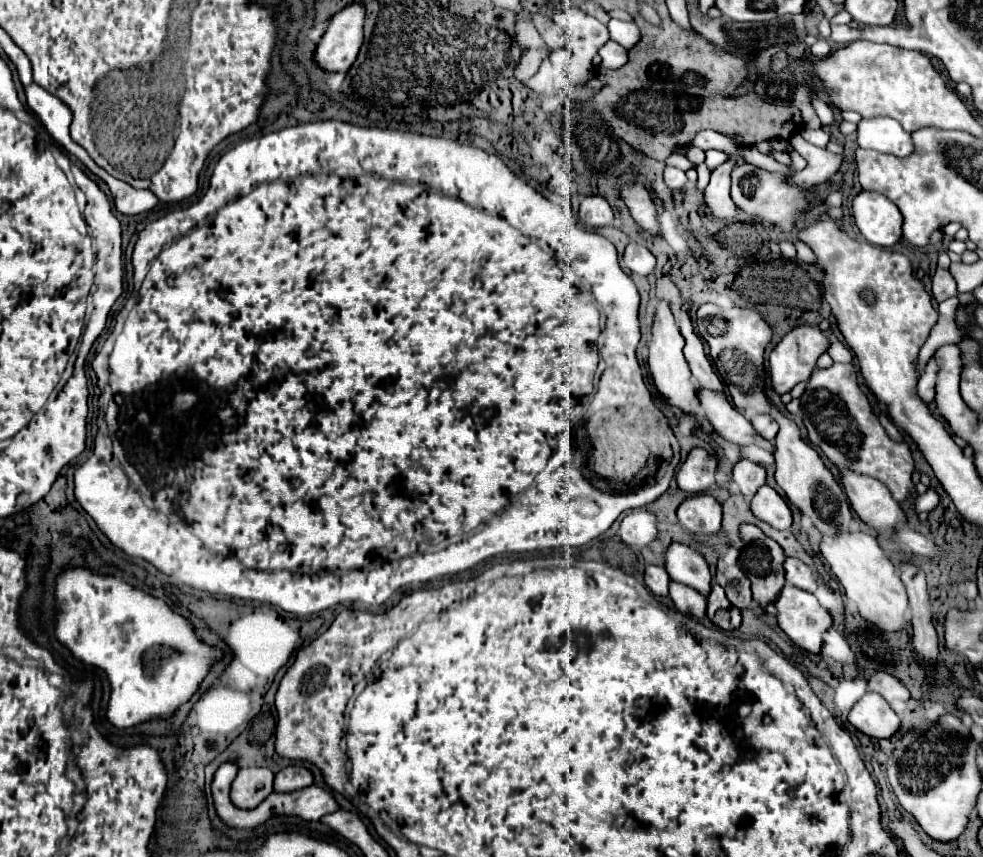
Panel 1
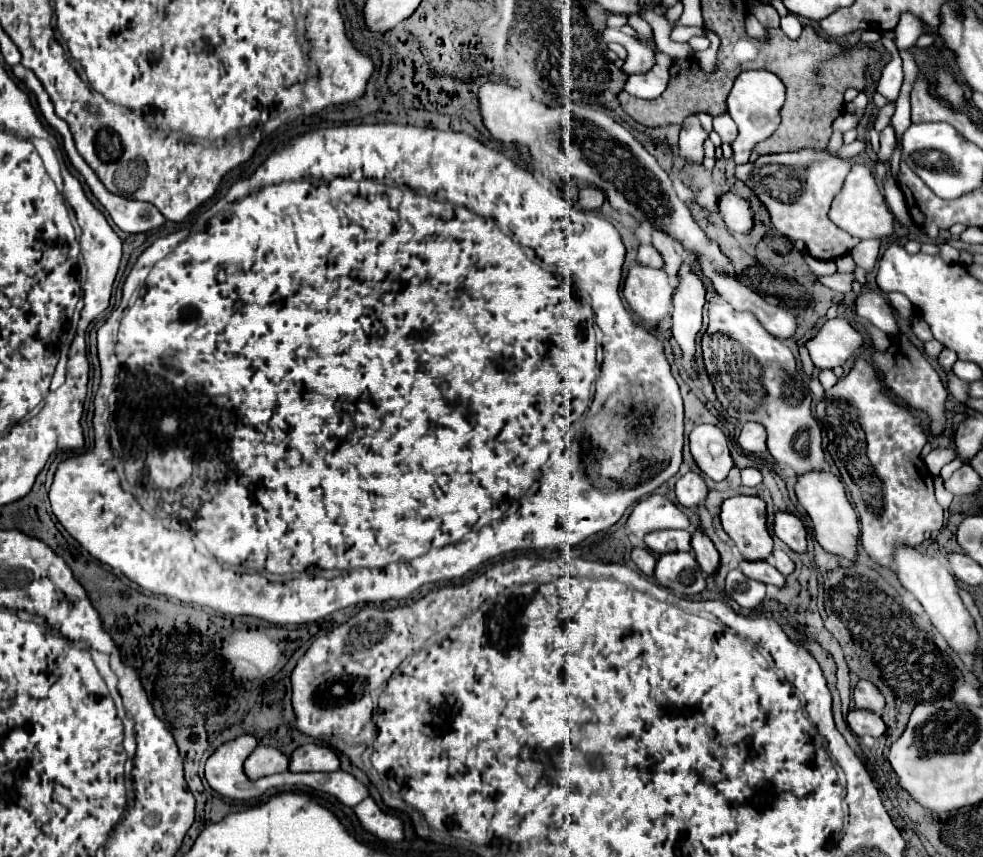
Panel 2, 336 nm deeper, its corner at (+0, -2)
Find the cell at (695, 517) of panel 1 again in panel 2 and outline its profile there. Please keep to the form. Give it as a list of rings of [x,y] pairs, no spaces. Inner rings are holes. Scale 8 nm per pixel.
[[[687,472],[685,476],[681,476],[677,480],[675,492],[677,492],[679,504],[683,504],[685,508],[693,508],[693,506],[699,506],[705,500],[707,484],[705,484],[705,480],[699,474]]]

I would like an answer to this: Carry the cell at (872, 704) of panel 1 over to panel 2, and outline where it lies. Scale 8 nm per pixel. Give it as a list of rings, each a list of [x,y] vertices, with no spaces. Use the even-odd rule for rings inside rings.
[[[851,710],[849,716],[847,716],[847,724],[849,724],[851,732],[855,736],[859,736],[859,738],[867,736],[867,734],[879,738],[879,736],[883,736],[887,732],[885,722],[881,720],[881,716],[873,714],[869,710]]]

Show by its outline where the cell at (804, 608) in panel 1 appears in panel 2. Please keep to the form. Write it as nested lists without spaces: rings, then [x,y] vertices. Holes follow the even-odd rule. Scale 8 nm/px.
[[[743,560],[739,564],[741,572],[747,576],[747,578],[753,578],[757,582],[763,582],[763,584],[773,584],[773,586],[785,586],[785,578],[779,574],[779,570],[767,562],[767,560],[761,560],[761,562],[749,562],[749,560]]]

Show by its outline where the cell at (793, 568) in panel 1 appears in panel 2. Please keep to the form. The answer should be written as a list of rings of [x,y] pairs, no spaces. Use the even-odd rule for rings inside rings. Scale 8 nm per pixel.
[[[775,546],[773,550],[773,558],[775,558],[775,568],[783,574],[783,576],[789,576],[793,570],[795,570],[795,564],[793,560],[785,554],[785,550],[781,550],[779,546]]]

